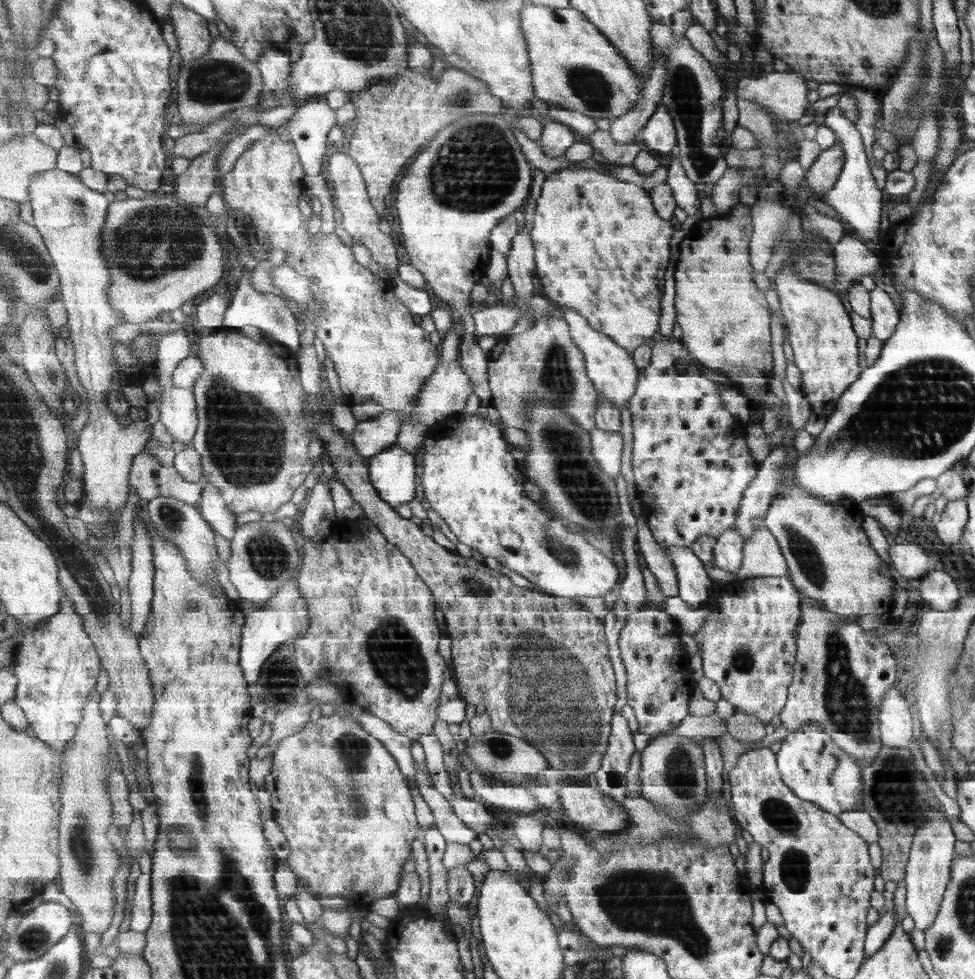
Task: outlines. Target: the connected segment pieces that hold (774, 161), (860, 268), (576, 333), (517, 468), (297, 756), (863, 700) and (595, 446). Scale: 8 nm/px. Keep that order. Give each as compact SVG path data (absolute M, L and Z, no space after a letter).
M745 99L736 100L738 119L736 124L746 128L753 134L756 140L756 148L763 153L763 164L760 167L764 179L778 179L779 169L783 163L779 163L777 153L780 150L776 143L776 130L771 124L771 118L766 112L751 101Z
M843 235L832 247L834 260L834 288L833 292L845 302L845 292L852 283L858 282L861 276L872 275L881 262L874 252L859 239Z
M563 305L560 307L564 312L564 319L570 324L570 333L575 344L583 351L586 360L588 377L593 381L599 393L607 397L621 410L628 408L630 400L637 390L640 368L634 361L634 356L619 346L608 334L598 331L579 311L573 307Z
M475 414L454 416L453 428L439 438L436 444L423 454L421 486L431 508L435 509L452 528L461 542L477 550L483 557L491 557L509 570L524 576L553 596L605 597L616 592L619 586L619 570L593 543L585 540L586 534L569 532L561 519L555 518L549 509L525 495L523 466L511 454L512 444L505 439L501 423Z
M338 715L321 716L316 721L306 724L301 732L281 740L277 750L273 753L272 761L271 776L266 778L266 789L273 794L275 820L283 828L287 840L291 842L288 863L293 872L298 874L301 885L320 897L343 898L352 908L367 908L373 901L393 896L400 888L405 863L412 856L412 842L422 836L422 831L416 815L416 802L412 795L412 787L408 783L409 780L405 773L400 769L397 759L393 758L384 742L369 734L369 731L365 730L355 718Z
M799 597L799 623L796 628L796 653L792 666L786 700L781 710L780 725L789 732L795 732L805 722L815 722L831 737L831 740L845 754L852 756L863 769L879 752L881 741L878 731L878 712L881 697L888 688L895 685L896 664L887 646L875 636L874 630L863 631L855 622L847 623L845 617L825 610L812 598Z
M597 428L591 433L592 452L601 470L613 477L622 474L623 434Z

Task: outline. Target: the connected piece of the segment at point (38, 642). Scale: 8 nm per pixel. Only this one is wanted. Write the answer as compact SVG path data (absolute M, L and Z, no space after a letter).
M66 595L63 598L60 612L50 617L37 628L28 628L25 638L20 643L13 671L18 678L18 689L15 703L25 712L32 730L43 742L58 752L65 769L65 754L69 749L69 740L74 740L78 726L83 720L85 706L90 694L95 691L101 674L102 660L96 651L95 643L87 634L84 618L76 611L75 603Z

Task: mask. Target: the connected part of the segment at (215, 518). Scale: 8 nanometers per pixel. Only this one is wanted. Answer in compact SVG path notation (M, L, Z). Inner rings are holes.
M204 479L207 483L203 488L203 493L201 494L201 503L199 509L203 518L207 520L207 522L211 525L211 528L221 536L232 540L232 538L236 535L236 527L238 525L236 514L227 506L227 502L221 496L221 491L219 488L211 485L209 480Z

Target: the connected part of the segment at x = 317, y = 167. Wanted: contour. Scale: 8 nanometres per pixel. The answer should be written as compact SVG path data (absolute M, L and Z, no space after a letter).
M317 97L316 99L309 99L300 107L294 108L294 113L288 120L288 123L283 127L277 127L281 134L283 130L287 130L290 140L296 144L306 172L306 180L310 180L314 176L321 176L322 174L323 163L328 157L329 132L337 124L336 118L336 110L327 104L327 100L323 97Z

